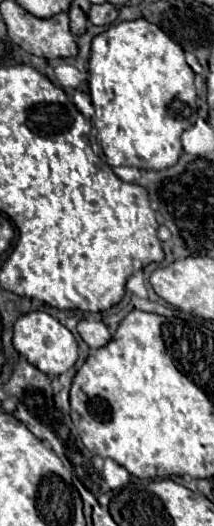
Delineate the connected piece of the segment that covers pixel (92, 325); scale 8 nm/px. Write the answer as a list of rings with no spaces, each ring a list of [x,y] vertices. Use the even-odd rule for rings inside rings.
[[[86,313],[79,321],[77,331],[89,347],[103,347],[111,341],[111,333],[98,315]]]

